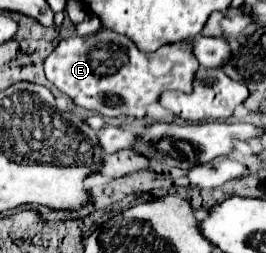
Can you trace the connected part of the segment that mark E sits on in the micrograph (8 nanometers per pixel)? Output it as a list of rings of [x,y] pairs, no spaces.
[[[100,28],[96,34],[86,38],[66,38],[60,40],[60,44],[54,48],[54,52],[44,60],[44,72],[46,78],[64,94],[68,94],[76,106],[82,106],[86,110],[94,110],[106,118],[118,118],[118,116],[132,116],[132,118],[144,118],[146,108],[152,102],[160,100],[160,94],[166,90],[182,90],[192,92],[192,84],[196,78],[198,62],[192,56],[192,42],[182,40],[176,44],[162,46],[160,50],[146,54],[142,52],[130,38],[124,38],[124,34],[116,34],[108,28]]]

